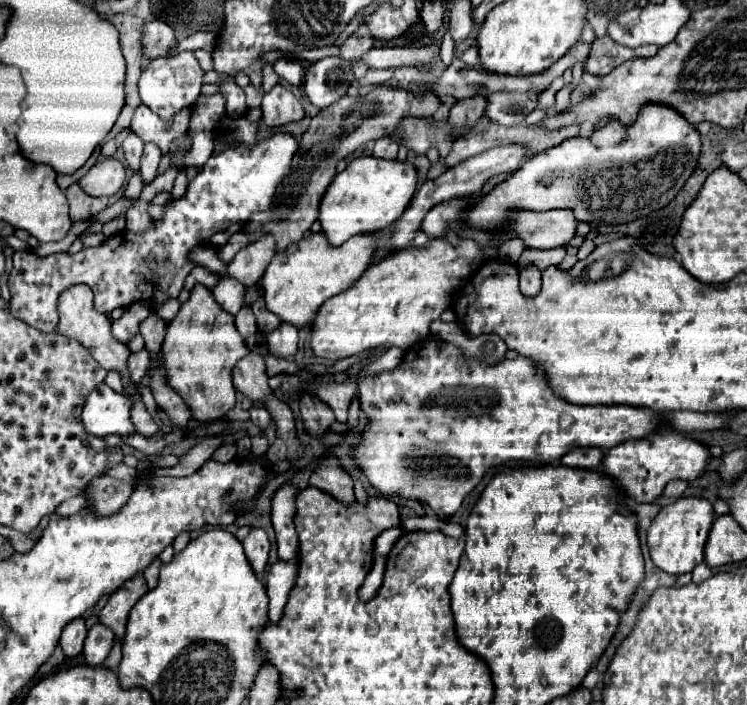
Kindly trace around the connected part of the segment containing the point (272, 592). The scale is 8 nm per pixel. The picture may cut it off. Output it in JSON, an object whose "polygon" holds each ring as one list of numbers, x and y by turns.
{"polygon":[[297,559,291,561,277,561,271,567,271,573,267,577,267,593,269,593,269,621,277,623,283,615,287,597,293,589,293,579,297,579]]}

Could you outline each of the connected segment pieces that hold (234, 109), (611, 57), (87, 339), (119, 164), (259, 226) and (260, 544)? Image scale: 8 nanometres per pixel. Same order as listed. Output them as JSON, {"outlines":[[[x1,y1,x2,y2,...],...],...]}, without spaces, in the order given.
{"outlines":[[[209,71,205,73,205,83,217,83,219,91,223,93,223,97,227,99,227,115,233,119,239,119,245,111,245,93,243,89,235,83,235,77,227,77,227,75,219,75,217,71]],[[609,35,605,37,597,37,591,45,591,53,589,59,583,65,585,73,591,73,595,77,605,77,609,75,615,67,619,67,621,63,633,59,633,57,643,57,643,55,655,55,657,47,655,45,645,45,645,47,637,47,637,49,629,49,623,45,617,45,609,39]],[[73,285,69,289,65,289,61,295,59,295,59,301,57,301,57,309,59,309,59,325,57,325,57,333,65,335,65,337,71,337,71,339,77,339,83,347,89,349,89,353,93,355,93,359,107,371,111,369,117,369,123,373,123,385,125,385,125,391,131,393,135,391,133,387,133,381,129,377,129,371,127,371,127,357,131,355,131,351,127,349,127,345,119,343,113,339,111,331,109,331,109,325,111,325,111,319,103,313,99,313,95,307,93,307,93,291,91,287,85,287,85,285]],[[107,157,101,163,97,161,79,181,79,185,87,195,111,197,123,189,125,179,127,179,127,169,123,161,117,157]],[[375,85,367,95,355,101,353,109,343,109,337,113,333,113,333,107,323,109,321,115,317,113,313,117,309,129,303,133,301,149,293,161,293,169,289,177,277,187,271,211,251,215,249,231,255,231,259,235,271,233,277,241,277,251,283,251,289,243,299,241,311,229,313,221,319,217,319,205,327,187,335,179,337,161,351,155,363,143,393,133,393,129,397,129,397,125,405,117,417,117,417,119,433,117,441,105,443,105,441,99,431,91,413,93,401,87]],[[251,529,251,533,243,539,243,547,245,547,245,555,247,555,253,571,257,575,261,575,265,571,269,547,271,547,267,533,263,529]]]}

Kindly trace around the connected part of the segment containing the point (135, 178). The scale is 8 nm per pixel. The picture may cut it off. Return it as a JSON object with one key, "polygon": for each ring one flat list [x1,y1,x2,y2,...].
{"polygon":[[137,171,129,180,127,188,124,191,124,197,129,199,139,198,144,188,144,184,142,182,141,173]]}

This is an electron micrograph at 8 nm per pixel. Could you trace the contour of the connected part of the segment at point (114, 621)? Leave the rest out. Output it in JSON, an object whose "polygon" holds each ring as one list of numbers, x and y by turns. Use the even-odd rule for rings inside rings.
{"polygon":[[141,573,131,577,129,581,125,581,115,593,111,593,107,605,101,609,101,613,99,613,101,623,107,625,119,639,123,639,129,611,147,591,149,589,147,589,145,577]]}

